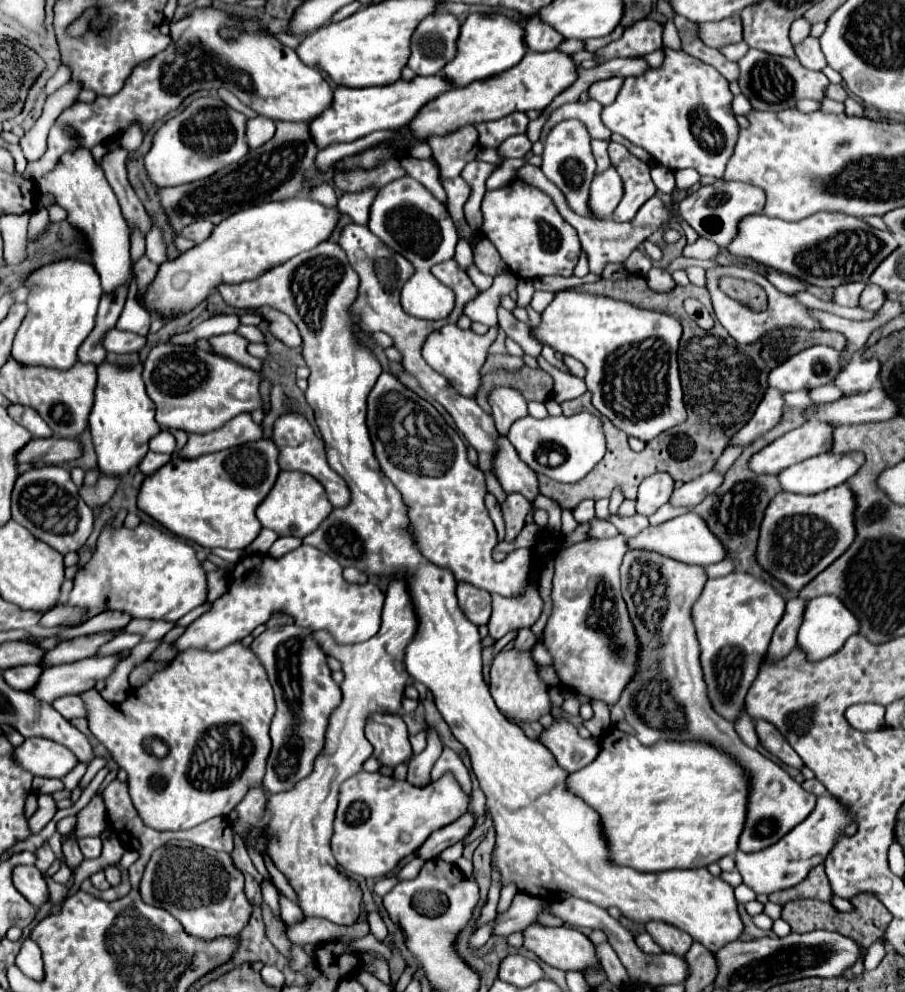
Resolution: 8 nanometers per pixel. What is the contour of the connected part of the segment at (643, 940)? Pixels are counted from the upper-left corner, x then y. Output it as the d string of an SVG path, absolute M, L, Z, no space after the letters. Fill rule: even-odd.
M647 932L635 936L635 944L637 944L643 952L647 952L647 954L659 954L659 952L661 952L661 948L653 942L653 938L651 938Z

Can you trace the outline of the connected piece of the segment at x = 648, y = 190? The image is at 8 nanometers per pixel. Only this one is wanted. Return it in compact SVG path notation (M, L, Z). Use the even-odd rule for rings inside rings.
M617 142L609 144L609 158L611 164L617 168L619 176L623 178L625 186L625 196L621 204L613 212L615 222L629 222L635 218L639 208L657 192L651 176L649 176L649 166L629 154L629 150Z

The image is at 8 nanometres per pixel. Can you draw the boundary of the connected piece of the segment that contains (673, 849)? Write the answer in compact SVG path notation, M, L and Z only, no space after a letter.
M609 728L607 732L609 734L605 734L601 738L603 748L601 748L597 760L591 762L589 766L577 770L575 774L569 774L567 790L571 794L579 796L583 802L587 802L599 814L601 830L603 830L603 836L607 840L611 864L629 866L629 868L635 868L635 870L641 870L641 872L661 872L661 870L673 870L673 868L703 868L703 866L709 866L711 862L717 862L725 854L733 854L737 850L737 838L739 838L743 822L745 822L747 776L745 776L743 768L733 758L725 756L723 752L713 748L711 744L703 744L703 742L659 742L655 746L643 746L639 740L635 740L635 736L619 732L617 728Z

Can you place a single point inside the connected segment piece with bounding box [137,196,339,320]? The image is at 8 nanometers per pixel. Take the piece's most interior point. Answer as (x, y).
(242, 247)

